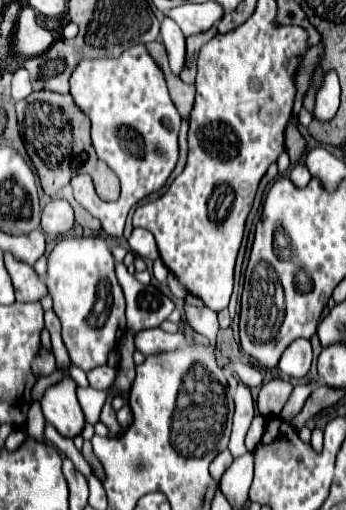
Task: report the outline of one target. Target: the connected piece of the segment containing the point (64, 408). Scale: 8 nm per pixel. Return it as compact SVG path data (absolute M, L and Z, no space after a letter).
M62 379L50 385L44 391L40 405L42 405L46 421L52 423L58 429L58 433L66 437L74 437L82 431L84 413L76 397L76 381Z

